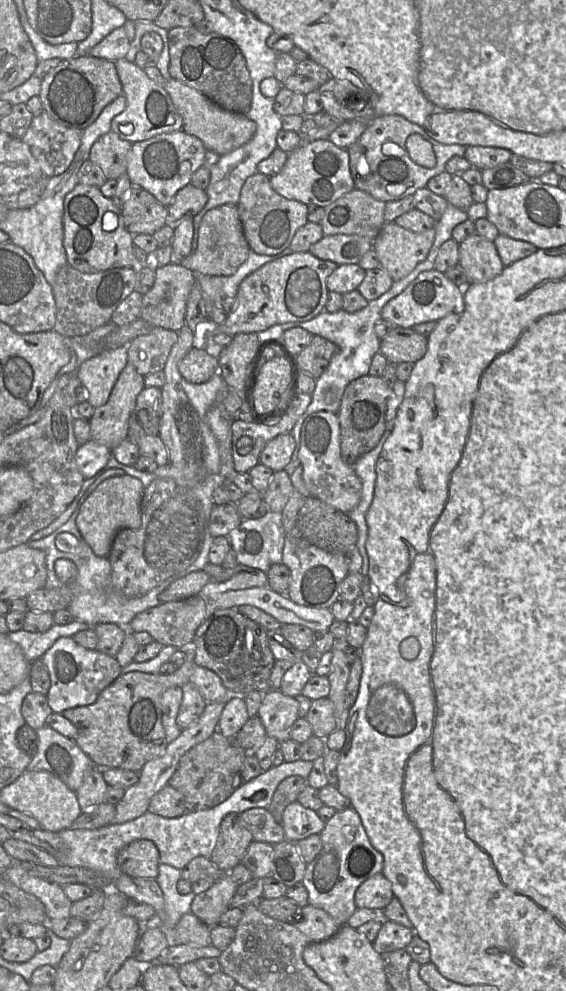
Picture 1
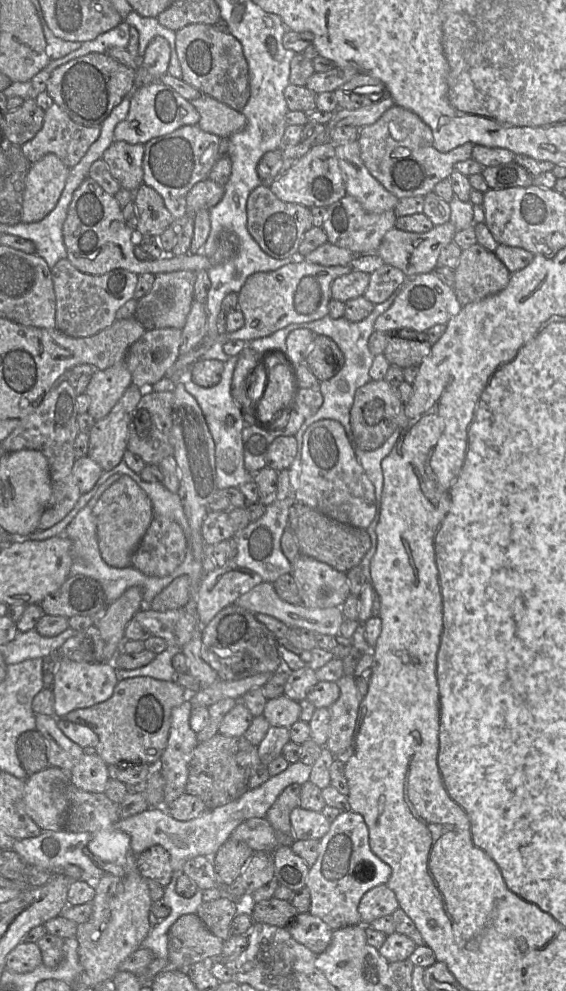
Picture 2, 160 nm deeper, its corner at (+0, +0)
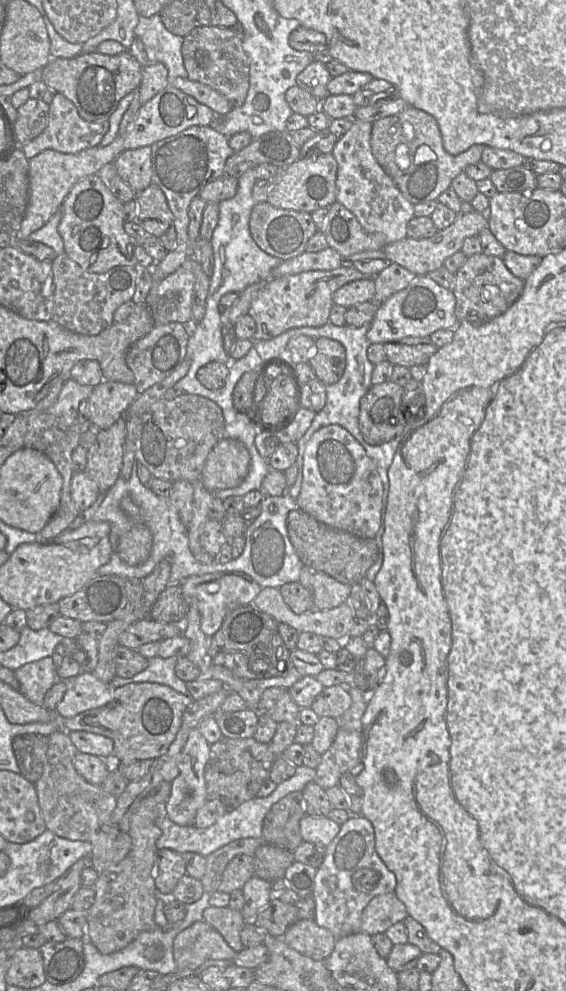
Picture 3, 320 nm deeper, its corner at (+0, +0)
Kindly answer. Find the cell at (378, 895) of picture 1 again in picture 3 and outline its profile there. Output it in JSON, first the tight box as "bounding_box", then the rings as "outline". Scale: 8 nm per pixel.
{"bounding_box":[360,892,407,936],"outline":[[[394,892],[378,895],[363,910],[360,930],[370,936],[385,933],[407,916],[405,905]]]}

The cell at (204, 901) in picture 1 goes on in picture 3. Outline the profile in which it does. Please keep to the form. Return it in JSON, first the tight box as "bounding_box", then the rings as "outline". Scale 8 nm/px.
{"bounding_box":[203,905,245,953],"outline":[[[209,905],[203,912],[203,920],[214,927],[237,953],[244,948],[240,932],[245,924],[245,918],[241,911],[231,909],[229,906]]]}

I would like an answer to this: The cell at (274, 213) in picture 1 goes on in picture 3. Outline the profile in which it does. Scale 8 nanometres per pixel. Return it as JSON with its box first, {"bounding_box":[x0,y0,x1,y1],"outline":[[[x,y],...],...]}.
{"bounding_box":[249,201,318,261],"outline":[[[267,201],[256,203],[253,206],[249,228],[252,238],[259,248],[282,261],[305,252],[306,243],[318,231],[311,213],[276,208]]]}

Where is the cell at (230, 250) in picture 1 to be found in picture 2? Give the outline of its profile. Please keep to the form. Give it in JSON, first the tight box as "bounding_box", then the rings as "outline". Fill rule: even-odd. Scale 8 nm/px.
{"bounding_box":[63,178,240,275],"outline":[[[85,178],[73,193],[67,217],[63,223],[63,240],[67,259],[82,273],[103,275],[119,268],[137,275],[144,273],[156,275],[173,271],[208,271],[211,267],[234,258],[240,249],[240,239],[237,233],[232,229],[223,229],[216,236],[216,250],[212,256],[199,252],[139,260],[134,254],[136,239],[135,229],[125,223],[122,207],[115,196],[105,192],[92,178]],[[112,223],[117,223],[117,229],[111,228]]]}

